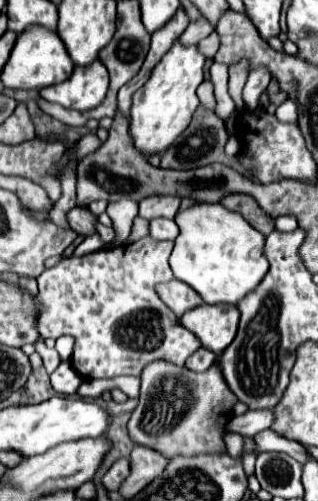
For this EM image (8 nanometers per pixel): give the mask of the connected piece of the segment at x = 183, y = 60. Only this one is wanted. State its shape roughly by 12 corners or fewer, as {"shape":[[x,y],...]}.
{"shape":[[177,39],[133,95],[129,133],[163,153],[199,107],[205,55]]}

